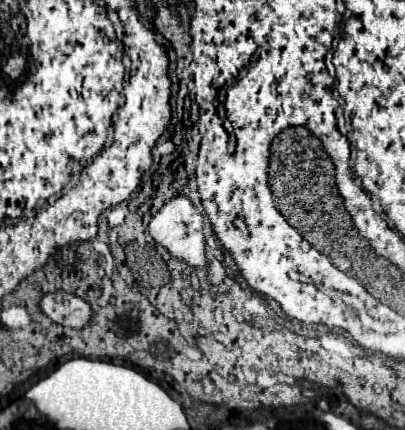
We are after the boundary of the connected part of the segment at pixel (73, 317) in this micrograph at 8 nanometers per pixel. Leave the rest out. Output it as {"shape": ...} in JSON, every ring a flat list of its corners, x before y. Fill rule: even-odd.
{"shape":[[65,291,47,293,41,299,41,311,51,321,73,327,73,329,83,329,89,323,89,319,93,317,93,309,87,301,83,301,71,293,65,293]]}

